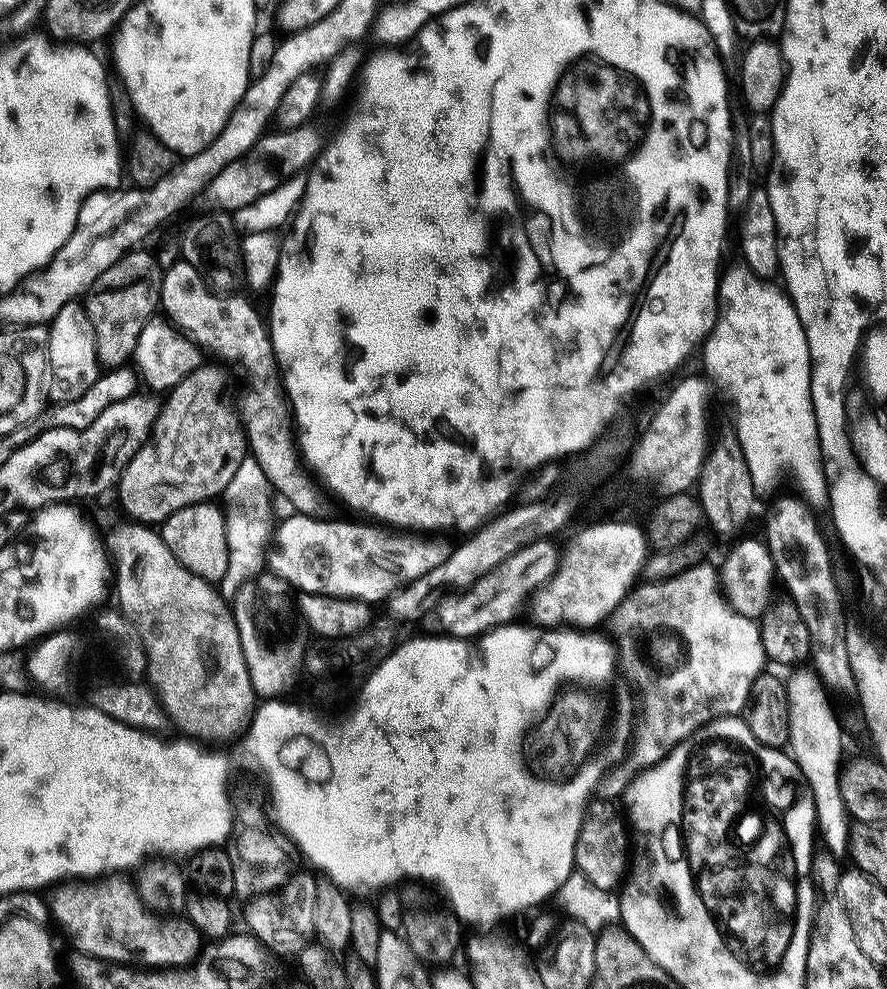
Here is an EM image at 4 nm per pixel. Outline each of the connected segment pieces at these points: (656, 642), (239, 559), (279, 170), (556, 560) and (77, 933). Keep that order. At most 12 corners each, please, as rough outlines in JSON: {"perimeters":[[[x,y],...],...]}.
{"perimeters":[[[710,596],[718,642],[632,630],[622,668],[648,680],[653,768],[716,717],[743,713],[765,671],[759,623]],[[250,454],[222,497],[224,598],[265,569],[274,489]],[[312,122],[269,130],[206,189],[235,210],[299,176],[326,143]],[[530,542],[435,609],[437,629],[479,638],[513,623],[560,565]],[[113,874],[61,883],[57,920],[85,956],[148,970],[195,964],[202,935],[161,919]]]}

